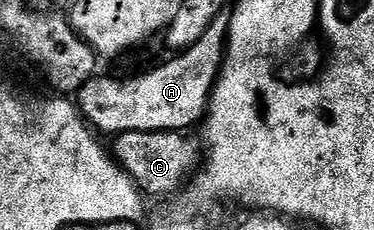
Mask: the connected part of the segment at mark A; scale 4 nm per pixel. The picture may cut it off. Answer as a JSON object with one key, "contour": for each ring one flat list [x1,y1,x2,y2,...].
{"contour":[[218,18,212,21,211,25,202,38,193,46,182,49,172,60,143,72,140,76,131,76,128,80,114,80,111,76,96,74,92,76,85,86,81,86,77,93,77,107,79,115,87,121,88,125,96,133,114,138,141,130,142,132,183,132,200,123,207,114,207,103,211,101,211,92,215,88,215,80,219,77,219,70,223,67,225,55,225,41,229,24,226,19]]}

